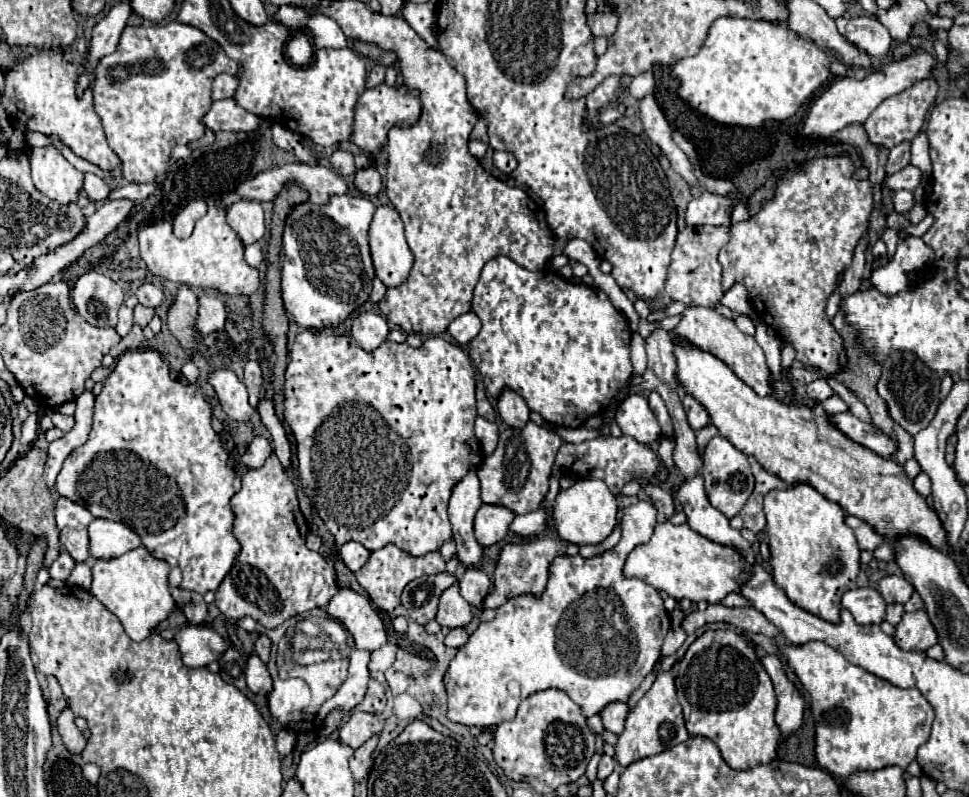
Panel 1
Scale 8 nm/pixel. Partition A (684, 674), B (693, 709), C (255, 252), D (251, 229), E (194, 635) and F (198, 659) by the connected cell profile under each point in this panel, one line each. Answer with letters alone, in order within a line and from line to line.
A B
C
D
E F

